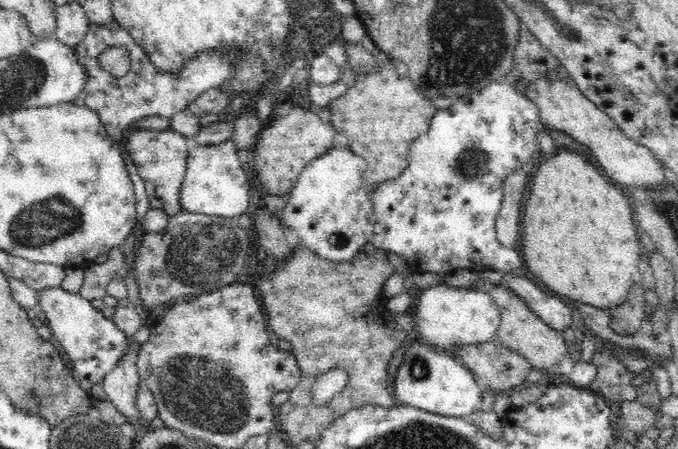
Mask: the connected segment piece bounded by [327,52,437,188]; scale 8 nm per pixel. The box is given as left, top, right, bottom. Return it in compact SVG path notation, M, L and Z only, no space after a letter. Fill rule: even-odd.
M380 52L374 59L380 70L368 74L356 70L354 85L349 86L343 96L332 100L327 108L332 112L333 127L348 139L349 149L366 160L363 177L369 187L376 188L404 172L410 145L420 134L428 132L437 109L432 100L418 92L408 76L398 75L392 60L384 53Z

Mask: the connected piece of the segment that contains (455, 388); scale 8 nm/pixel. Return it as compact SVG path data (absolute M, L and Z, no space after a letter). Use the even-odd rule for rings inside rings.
M410 342L404 348L403 362L398 368L394 388L398 401L426 412L463 418L482 410L482 389L476 384L473 372L454 356L424 342Z

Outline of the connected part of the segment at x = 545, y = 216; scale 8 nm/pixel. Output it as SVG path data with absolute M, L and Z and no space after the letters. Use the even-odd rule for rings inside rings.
M566 151L558 154L539 166L535 176L534 186L531 183L528 188L532 190L521 221L524 242L520 238L521 245L518 245L524 266L542 284L542 288L548 288L556 297L570 298L572 305L590 304L605 311L614 306L618 308L632 288L631 277L644 252L638 244L630 200L577 153Z

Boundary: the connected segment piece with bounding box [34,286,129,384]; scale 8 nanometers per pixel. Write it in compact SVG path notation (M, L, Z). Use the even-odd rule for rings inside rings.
M61 286L38 290L34 292L34 297L39 304L37 310L68 354L73 371L80 378L90 380L92 384L102 383L106 373L112 370L126 354L129 336L116 326L113 319L109 320L100 309L92 306L89 300L80 294L68 292Z

